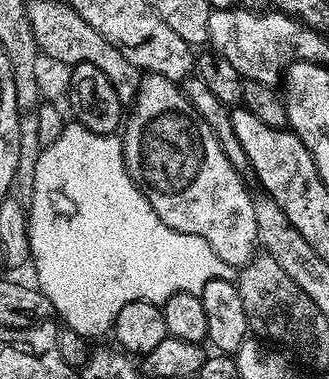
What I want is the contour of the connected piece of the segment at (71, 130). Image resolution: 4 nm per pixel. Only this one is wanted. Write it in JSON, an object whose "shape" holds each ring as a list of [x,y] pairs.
{"shape":[[[76,122],[66,123],[63,134],[59,134],[59,138],[55,138],[55,142],[51,145],[42,147],[35,165],[33,196],[28,203],[28,225],[31,268],[37,271],[36,287],[40,288],[44,296],[49,299],[54,313],[58,317],[61,315],[60,323],[71,329],[72,332],[77,332],[86,338],[101,336],[104,332],[105,335],[112,333],[115,318],[119,314],[119,310],[123,310],[123,306],[127,306],[127,302],[146,300],[152,304],[162,305],[167,298],[171,298],[171,294],[180,292],[200,294],[207,282],[227,280],[231,276],[231,265],[223,262],[223,258],[219,258],[219,254],[215,254],[215,250],[211,250],[211,246],[207,246],[207,242],[203,242],[203,238],[199,238],[195,234],[183,234],[179,230],[171,230],[171,226],[163,223],[159,214],[155,214],[155,210],[151,210],[151,202],[147,202],[147,198],[141,193],[137,183],[127,174],[121,142],[116,135],[95,134]]]}

